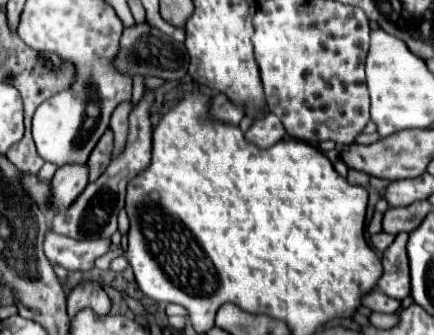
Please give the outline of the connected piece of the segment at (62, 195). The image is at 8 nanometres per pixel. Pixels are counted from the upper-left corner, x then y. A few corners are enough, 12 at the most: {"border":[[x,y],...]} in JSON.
{"border":[[87,164],[57,168],[51,210],[71,206],[89,182]]}

